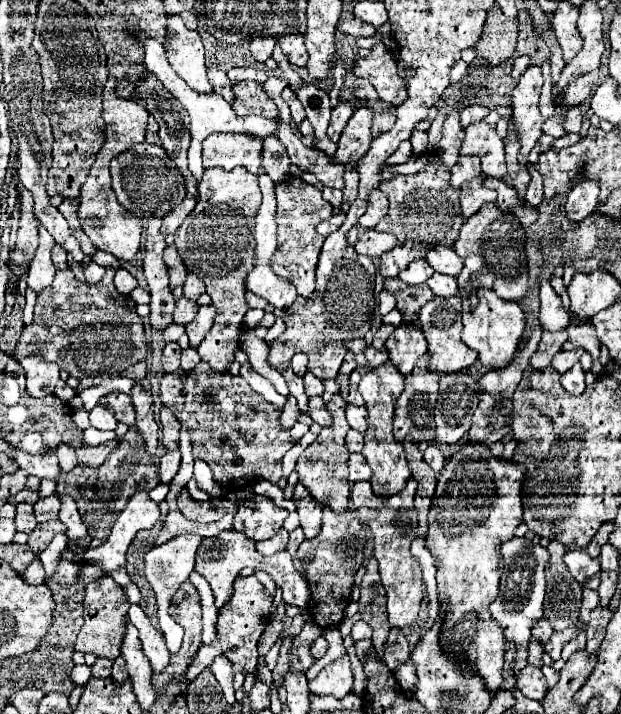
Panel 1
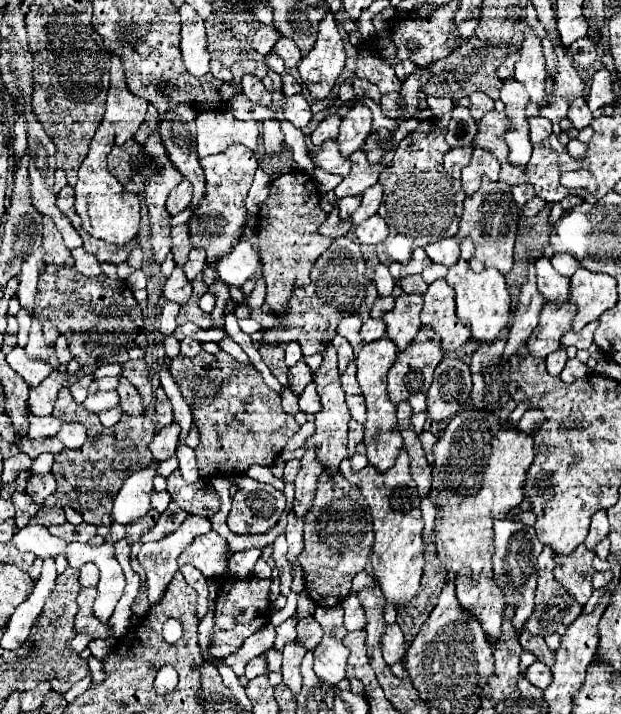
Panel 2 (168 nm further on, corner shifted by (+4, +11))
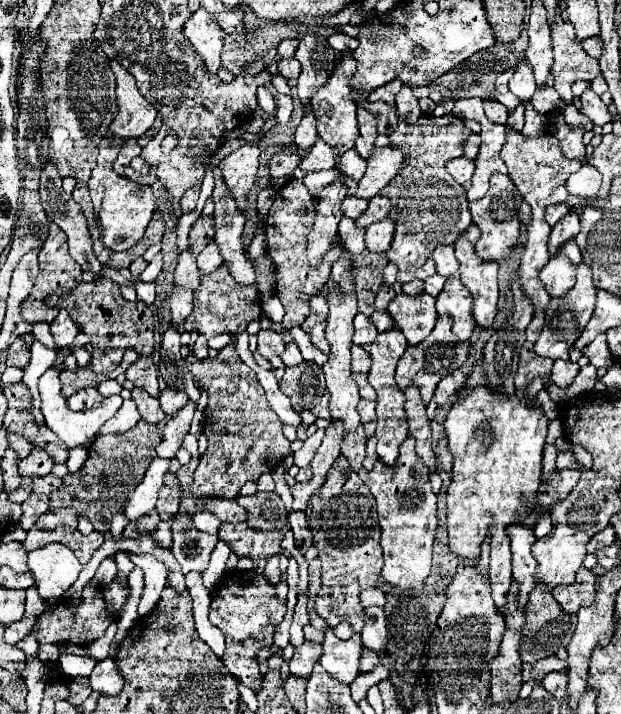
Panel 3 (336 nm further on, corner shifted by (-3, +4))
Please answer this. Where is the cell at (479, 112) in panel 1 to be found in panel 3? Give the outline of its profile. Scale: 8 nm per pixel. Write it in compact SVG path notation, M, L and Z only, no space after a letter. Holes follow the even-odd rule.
M483 101L483 107L485 107L485 115L489 121L493 123L507 123L507 107L497 103L497 101Z

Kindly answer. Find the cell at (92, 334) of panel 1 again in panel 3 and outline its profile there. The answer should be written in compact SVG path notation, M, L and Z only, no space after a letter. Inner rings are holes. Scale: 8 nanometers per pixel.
M97 279L91 283L79 283L69 293L53 293L47 299L47 305L51 307L71 307L71 319L77 325L81 333L89 337L89 343L93 345L91 353L91 369L95 373L111 373L119 363L127 349L135 349L139 355L151 355L153 353L153 313L151 309L141 301L127 301L123 299L119 285L111 283L109 279Z

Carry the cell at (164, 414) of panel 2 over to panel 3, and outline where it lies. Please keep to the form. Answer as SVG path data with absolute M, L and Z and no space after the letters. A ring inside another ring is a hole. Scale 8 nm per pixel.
M163 389L161 391L161 395L159 395L159 403L161 403L161 407L163 407L163 411L165 411L165 415L167 417L171 417L171 415L177 415L179 413L179 409L185 405L189 401L189 397L183 393L183 391L177 391L177 389Z

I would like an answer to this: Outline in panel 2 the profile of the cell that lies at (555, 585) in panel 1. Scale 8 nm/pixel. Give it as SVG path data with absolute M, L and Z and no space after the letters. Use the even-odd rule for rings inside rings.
M546 546L538 556L536 564L536 598L534 598L534 612L526 620L524 630L532 636L546 638L558 630L558 624L572 624L576 616L582 612L582 606L564 590L562 584L554 580L554 554Z

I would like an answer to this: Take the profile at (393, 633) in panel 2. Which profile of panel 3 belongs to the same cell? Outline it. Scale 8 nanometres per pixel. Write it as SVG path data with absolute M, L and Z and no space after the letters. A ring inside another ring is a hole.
M367 607L365 609L365 627L361 631L363 645L377 651L385 653L385 647L389 643L387 635L387 619L383 607Z

